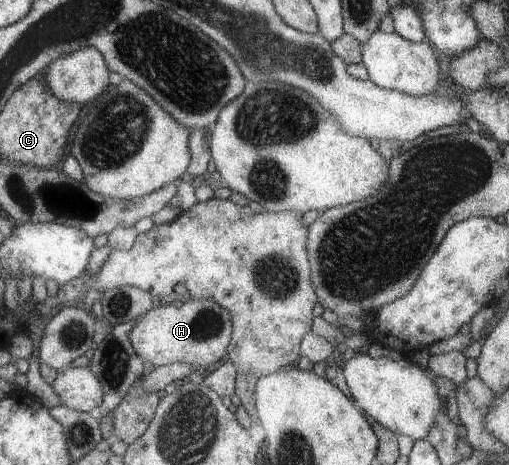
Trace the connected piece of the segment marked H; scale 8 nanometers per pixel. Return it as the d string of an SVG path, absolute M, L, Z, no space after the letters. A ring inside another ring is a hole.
M191 298L182 300L181 306L164 305L148 310L141 316L140 321L132 324L132 328L127 332L129 344L133 347L135 354L141 360L144 360L147 368L180 362L181 364L189 364L189 366L196 366L201 369L208 364L217 362L225 354L225 348L230 344L232 323L231 315L225 308L217 304L217 302L213 302L213 300Z

